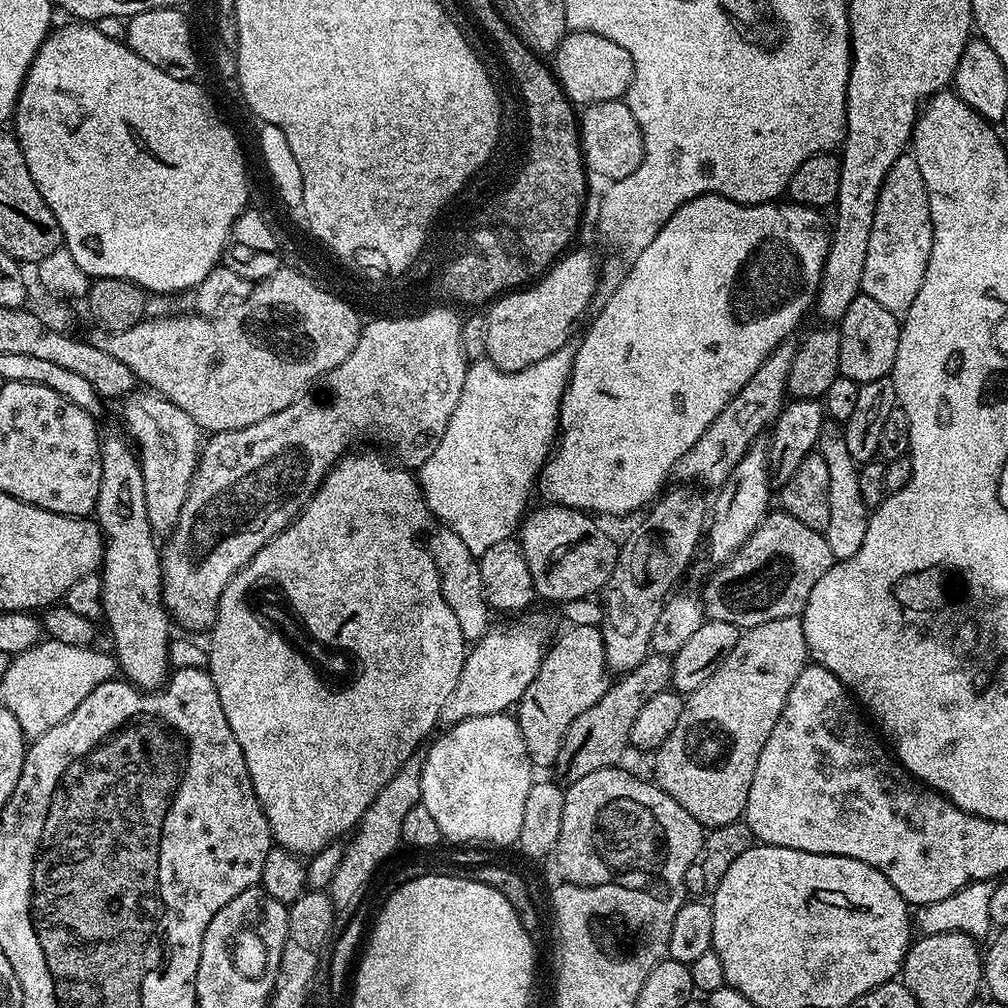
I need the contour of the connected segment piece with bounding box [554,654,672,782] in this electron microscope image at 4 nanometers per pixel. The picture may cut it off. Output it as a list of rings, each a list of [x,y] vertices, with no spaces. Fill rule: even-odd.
[[[650,654],[633,672],[623,673],[622,678],[611,685],[602,698],[590,710],[578,714],[574,722],[570,722],[570,730],[566,730],[566,738],[562,742],[562,750],[558,754],[554,768],[571,782],[578,778],[586,778],[594,770],[611,768],[619,765],[624,751],[630,748],[630,730],[638,718],[642,706],[654,698],[654,694],[665,691],[672,682],[672,657]]]

